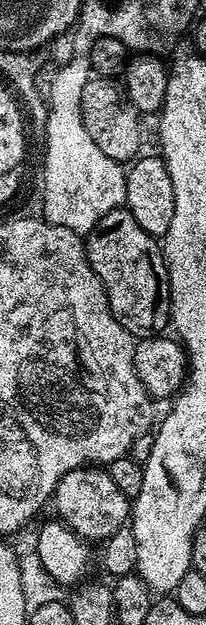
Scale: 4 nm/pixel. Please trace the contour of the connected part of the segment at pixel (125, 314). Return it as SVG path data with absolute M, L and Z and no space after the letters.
M124 206L104 214L91 232L85 233L86 257L96 270L106 291L108 306L112 314L132 334L162 334L171 323L170 318L170 275L166 269L166 258L162 255L159 241L140 230L140 222Z

